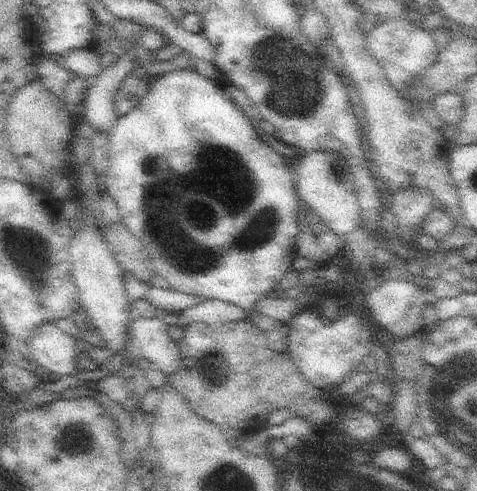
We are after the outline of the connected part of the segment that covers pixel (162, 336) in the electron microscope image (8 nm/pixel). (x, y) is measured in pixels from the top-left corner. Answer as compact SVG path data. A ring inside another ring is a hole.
M135 315L131 324L131 334L140 354L153 364L153 368L162 370L171 380L173 374L183 366L183 359L168 329L169 326L156 317Z

